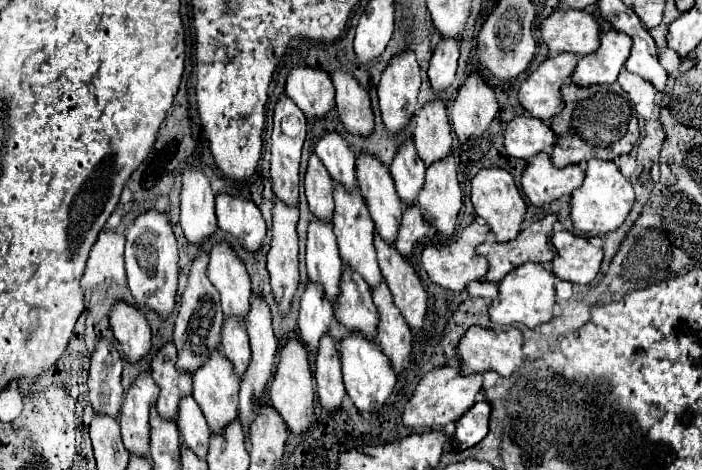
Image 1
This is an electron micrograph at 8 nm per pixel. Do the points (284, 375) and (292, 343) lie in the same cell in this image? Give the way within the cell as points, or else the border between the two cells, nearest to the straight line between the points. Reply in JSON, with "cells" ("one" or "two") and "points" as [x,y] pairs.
{"cells":"one","points":[[292,359]]}

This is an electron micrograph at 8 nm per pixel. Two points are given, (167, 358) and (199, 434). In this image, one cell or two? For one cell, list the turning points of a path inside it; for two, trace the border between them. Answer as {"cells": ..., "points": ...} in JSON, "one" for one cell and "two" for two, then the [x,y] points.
{"cells":"two","points":[[175,420],[177,419],[177,412],[179,409],[181,398],[192,395]]}

